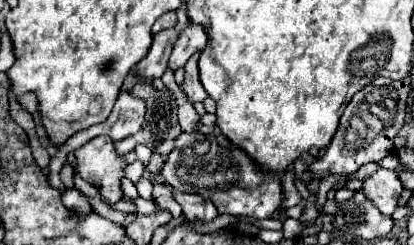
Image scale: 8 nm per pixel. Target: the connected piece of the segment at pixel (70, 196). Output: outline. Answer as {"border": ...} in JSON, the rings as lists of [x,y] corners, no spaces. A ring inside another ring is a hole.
{"border":[[[68,189],[68,191],[62,191],[62,201],[68,205],[68,207],[74,207],[74,211],[90,211],[90,203],[88,199],[78,191],[78,189]]]}

